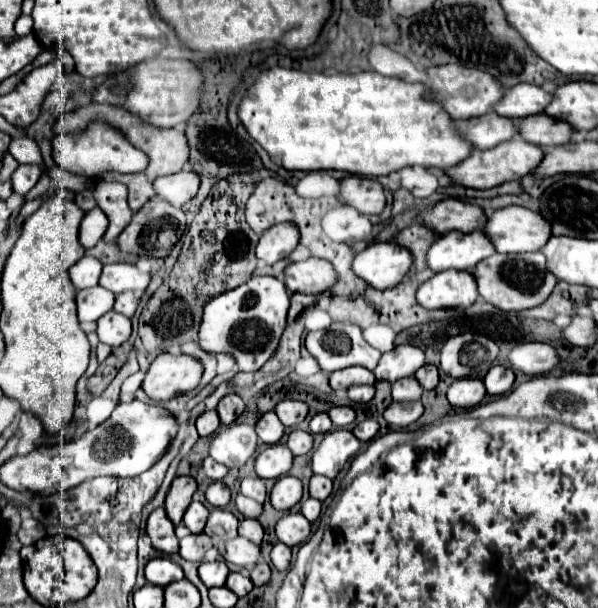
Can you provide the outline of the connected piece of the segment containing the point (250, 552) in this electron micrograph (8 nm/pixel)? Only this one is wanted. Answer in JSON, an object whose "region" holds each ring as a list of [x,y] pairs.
{"region":[[[238,536],[226,544],[220,544],[218,550],[226,562],[232,562],[246,570],[252,570],[260,562],[260,546],[256,546],[254,542],[242,538],[242,536]]]}

